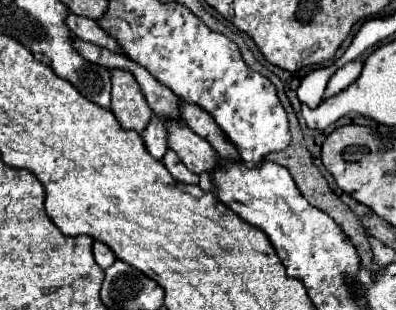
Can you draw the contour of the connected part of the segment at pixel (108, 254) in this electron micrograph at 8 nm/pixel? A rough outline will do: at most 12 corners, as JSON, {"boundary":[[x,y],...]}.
{"boundary":[[93,244],[95,262],[105,270],[117,256],[103,244]]}

